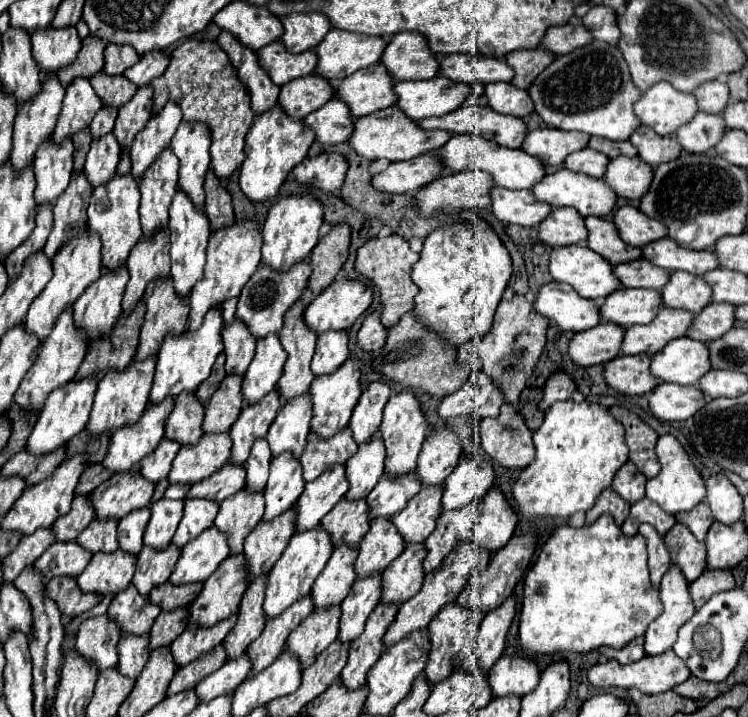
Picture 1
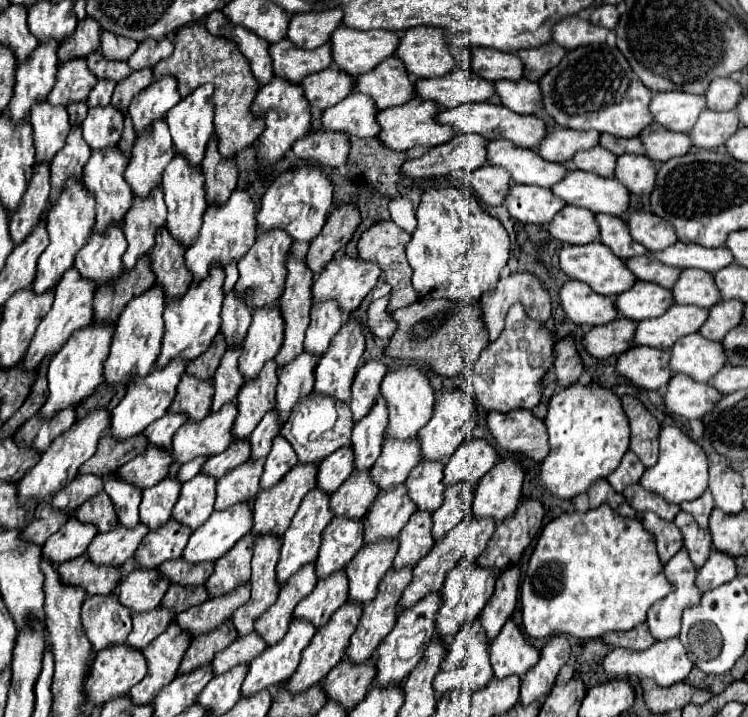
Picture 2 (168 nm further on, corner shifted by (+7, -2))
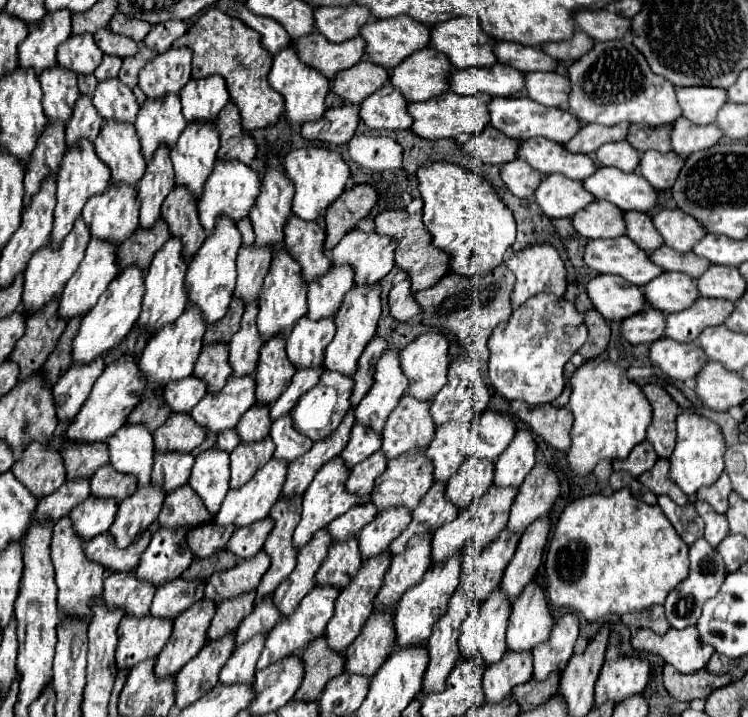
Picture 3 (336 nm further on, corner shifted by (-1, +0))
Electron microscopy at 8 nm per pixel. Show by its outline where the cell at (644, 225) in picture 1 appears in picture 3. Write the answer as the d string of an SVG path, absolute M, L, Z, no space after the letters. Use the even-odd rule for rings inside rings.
M664 209L656 213L654 225L662 233L664 243L680 253L690 251L706 235L706 229L698 225L698 219L682 213L682 209Z

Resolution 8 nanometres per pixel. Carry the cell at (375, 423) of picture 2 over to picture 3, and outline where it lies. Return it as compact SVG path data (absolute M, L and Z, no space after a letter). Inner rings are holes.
M388 349L374 367L374 385L356 407L356 421L382 433L390 411L408 389L406 375L400 369L400 351Z

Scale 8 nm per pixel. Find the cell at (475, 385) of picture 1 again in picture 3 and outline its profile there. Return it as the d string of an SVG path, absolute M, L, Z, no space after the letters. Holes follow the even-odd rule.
M538 293L522 303L508 321L500 323L490 341L488 377L496 391L514 401L524 399L530 405L552 403L564 389L564 365L580 349L588 337L584 315L576 305L552 293Z

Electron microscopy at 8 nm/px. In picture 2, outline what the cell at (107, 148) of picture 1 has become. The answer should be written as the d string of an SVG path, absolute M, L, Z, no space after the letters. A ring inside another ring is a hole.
M112 105L94 107L88 111L88 117L82 123L84 141L92 147L92 151L102 151L114 147L122 135L124 117Z

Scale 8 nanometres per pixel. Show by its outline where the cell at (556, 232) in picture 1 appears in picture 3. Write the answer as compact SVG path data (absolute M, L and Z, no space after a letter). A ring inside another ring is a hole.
M596 199L580 209L572 219L580 235L590 239L608 239L626 233L626 223L622 221L622 215L624 211L620 211L616 205Z

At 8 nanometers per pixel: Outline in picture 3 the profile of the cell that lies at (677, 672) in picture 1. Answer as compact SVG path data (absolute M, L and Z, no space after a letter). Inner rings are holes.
M696 625L680 631L668 629L664 635L656 635L652 629L640 629L632 637L632 645L638 651L660 655L680 673L694 673L698 669L704 669L714 653L712 645L702 645L702 641L698 641Z

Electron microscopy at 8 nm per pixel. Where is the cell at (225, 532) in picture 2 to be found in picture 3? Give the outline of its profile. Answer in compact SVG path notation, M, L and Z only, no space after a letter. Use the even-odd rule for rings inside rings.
M274 457L262 467L258 469L258 473L242 487L242 489L230 489L228 495L224 497L224 503L220 507L220 511L216 513L214 521L218 525L250 525L258 519L268 517L272 505L278 501L278 495L282 493L282 485L284 485L284 477L286 477L286 461L276 461Z

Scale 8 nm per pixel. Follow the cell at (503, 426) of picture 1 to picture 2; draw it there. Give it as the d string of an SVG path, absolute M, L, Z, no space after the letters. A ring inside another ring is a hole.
M514 409L508 413L490 411L486 427L494 441L512 455L542 461L548 455L546 425L526 409Z

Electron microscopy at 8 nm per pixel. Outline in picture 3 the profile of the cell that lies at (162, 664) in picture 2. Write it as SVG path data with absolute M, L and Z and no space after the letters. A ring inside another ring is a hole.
M202 599L174 619L172 635L166 649L156 657L156 675L176 675L208 641L208 627L216 613L216 605L210 599Z

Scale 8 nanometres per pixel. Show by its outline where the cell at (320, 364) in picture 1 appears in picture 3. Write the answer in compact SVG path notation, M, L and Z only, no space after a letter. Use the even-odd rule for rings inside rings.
M332 265L326 275L310 281L308 285L308 317L324 319L328 315L336 315L346 291L350 291L352 285L354 271L350 265L342 265L342 269L334 269Z

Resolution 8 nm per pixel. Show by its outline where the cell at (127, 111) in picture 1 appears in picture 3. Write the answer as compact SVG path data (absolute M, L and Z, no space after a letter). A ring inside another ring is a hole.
M138 43L138 53L134 57L126 57L120 69L120 81L126 83L128 87L134 87L138 83L138 71L154 57L154 49L146 47L144 43Z

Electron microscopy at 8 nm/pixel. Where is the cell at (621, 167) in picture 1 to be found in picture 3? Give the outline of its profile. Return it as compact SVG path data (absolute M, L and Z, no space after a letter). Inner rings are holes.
M646 151L640 157L640 173L644 179L650 181L650 185L654 189L662 191L662 189L670 189L674 185L684 163L686 163L686 157L682 157L678 153Z

